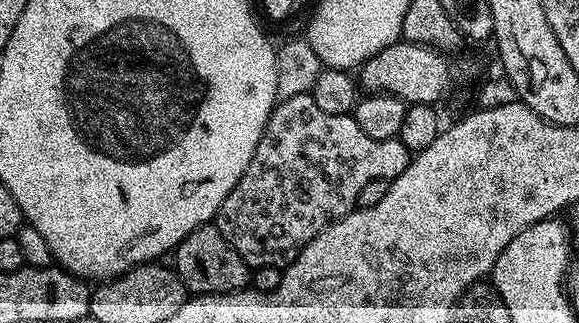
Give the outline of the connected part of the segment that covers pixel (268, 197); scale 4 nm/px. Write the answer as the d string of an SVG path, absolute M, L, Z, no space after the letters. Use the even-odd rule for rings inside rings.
M308 92L278 100L273 106L273 114L267 119L259 147L255 147L255 155L247 171L231 195L223 199L215 218L217 230L223 239L227 239L227 243L231 243L231 247L235 247L238 255L249 264L250 270L287 266L301 254L302 247L308 241L358 208L359 191L363 191L371 179L392 179L403 175L410 160L411 152L400 139L371 139L371 135L367 135L359 123L355 123L352 115L330 115L328 111L322 111Z

